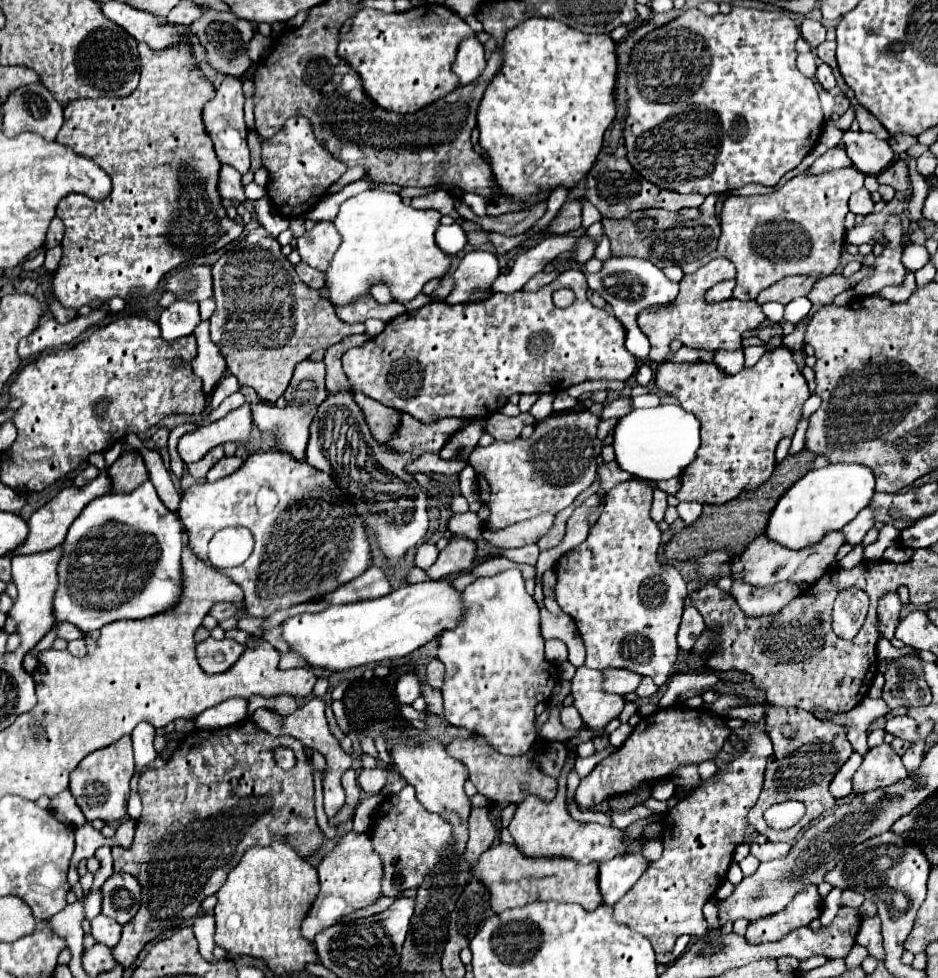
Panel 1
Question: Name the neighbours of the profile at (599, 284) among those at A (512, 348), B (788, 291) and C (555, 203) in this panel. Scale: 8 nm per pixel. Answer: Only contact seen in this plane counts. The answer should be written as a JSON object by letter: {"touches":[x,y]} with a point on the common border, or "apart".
{"A":{"touches":[625,331]},"B":"apart","C":"apart"}

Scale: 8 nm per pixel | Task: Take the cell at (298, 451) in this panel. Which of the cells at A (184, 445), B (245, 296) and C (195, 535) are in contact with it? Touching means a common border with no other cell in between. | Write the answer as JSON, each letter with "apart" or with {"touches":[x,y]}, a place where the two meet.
{"A":{"touches":[253,414]},"B":{"touches":[292,375]},"C":{"touches":[289,455]}}

